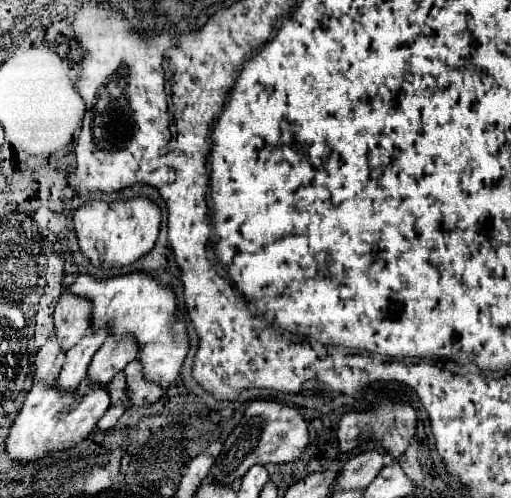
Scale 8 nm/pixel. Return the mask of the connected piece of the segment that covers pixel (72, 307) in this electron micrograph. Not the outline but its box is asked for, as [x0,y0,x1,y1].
[54,291,92,349]

